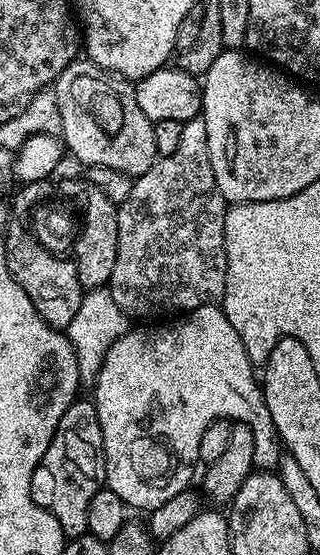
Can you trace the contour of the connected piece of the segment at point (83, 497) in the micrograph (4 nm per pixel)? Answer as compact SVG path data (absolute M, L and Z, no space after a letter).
M78 399L71 402L55 435L31 479L31 495L43 511L55 515L59 527L66 538L86 536L87 507L95 491L105 485L105 452L103 451L103 431L99 427L97 406L92 400Z

